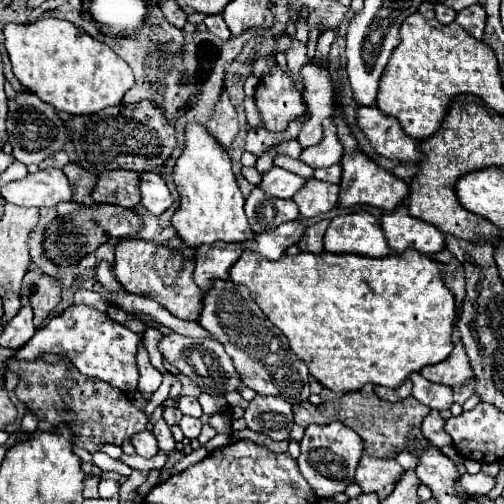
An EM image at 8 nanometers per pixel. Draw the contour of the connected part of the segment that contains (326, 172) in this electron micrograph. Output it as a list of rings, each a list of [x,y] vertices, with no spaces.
[[[331,165],[327,169],[317,169],[315,179],[321,179],[321,181],[331,181],[331,183],[339,183],[341,181],[341,165]]]

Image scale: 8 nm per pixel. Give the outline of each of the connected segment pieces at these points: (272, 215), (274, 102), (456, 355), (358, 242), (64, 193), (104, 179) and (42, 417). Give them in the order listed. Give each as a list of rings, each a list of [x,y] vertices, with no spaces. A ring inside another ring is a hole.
[[[257,187],[251,191],[251,195],[245,201],[245,213],[251,229],[257,235],[279,227],[283,221],[293,221],[299,217],[299,209],[295,201],[269,197]]]
[[[279,65],[259,81],[255,101],[269,131],[285,131],[287,123],[307,113],[305,99],[293,81],[293,75]]]
[[[455,339],[455,349],[451,351],[451,355],[437,363],[437,365],[427,365],[423,367],[419,373],[433,381],[433,383],[441,383],[441,385],[449,385],[449,387],[457,387],[457,385],[465,385],[469,381],[473,381],[473,369],[469,363],[469,357],[463,349],[461,339]]]
[[[367,211],[337,215],[325,231],[325,251],[385,257],[391,253],[381,223]]]
[[[43,169],[21,181],[7,183],[1,193],[5,201],[21,207],[55,207],[73,197],[71,183],[59,169]]]
[[[107,171],[99,177],[99,183],[91,195],[97,203],[113,203],[121,207],[135,207],[139,199],[139,171]]]
[[[43,355],[35,361],[15,361],[9,359],[7,369],[19,373],[21,381],[15,389],[17,397],[31,409],[39,419],[39,429],[53,429],[57,423],[69,423],[75,433],[75,445],[95,453],[101,451],[103,445],[123,445],[125,439],[131,439],[135,433],[147,427],[149,417],[131,405],[131,399],[125,397],[123,391],[107,385],[103,381],[91,381],[91,377],[83,377],[71,361],[65,357]]]

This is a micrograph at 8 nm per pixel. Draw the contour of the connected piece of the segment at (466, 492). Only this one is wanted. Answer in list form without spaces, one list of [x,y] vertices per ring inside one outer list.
[[[477,473],[477,475],[461,475],[455,481],[455,491],[463,497],[473,497],[474,495],[487,495],[495,486],[496,477],[485,475],[485,473]]]

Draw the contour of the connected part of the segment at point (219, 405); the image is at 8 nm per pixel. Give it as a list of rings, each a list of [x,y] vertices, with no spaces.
[[[201,393],[198,401],[202,407],[203,413],[211,416],[213,413],[224,411],[227,401],[222,394]]]

